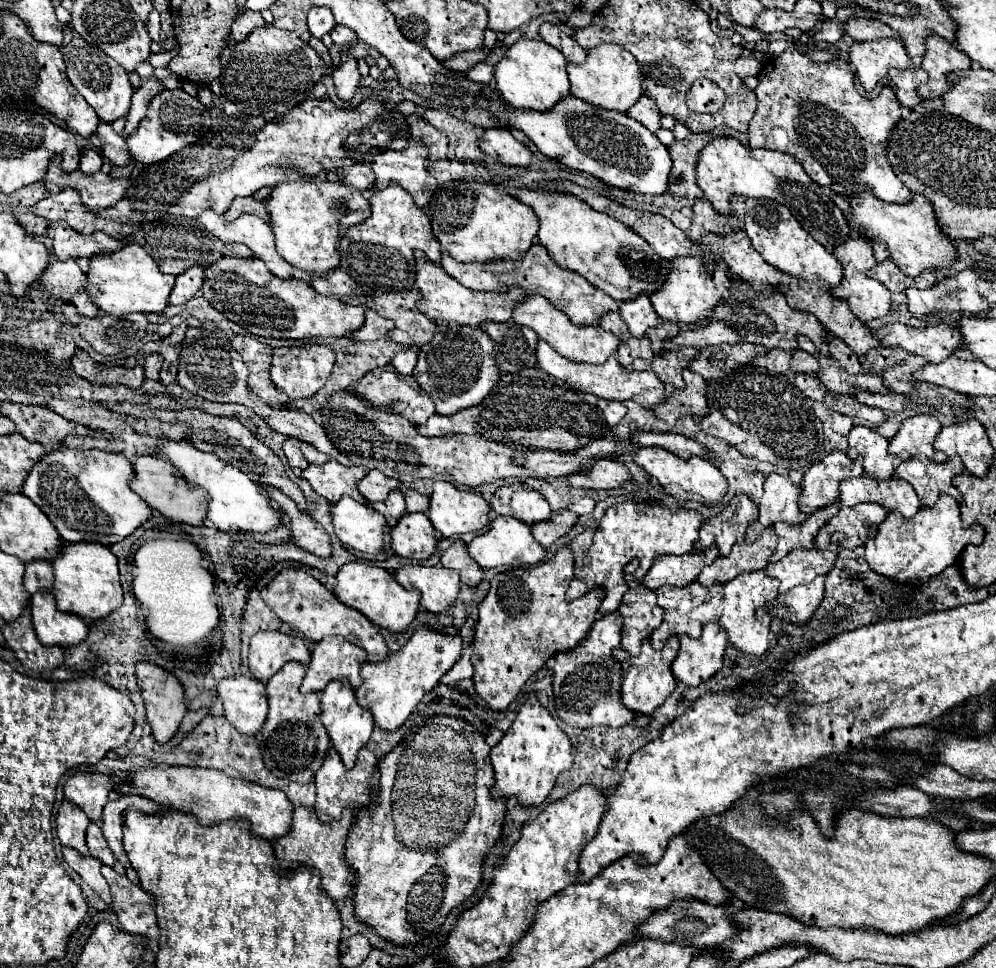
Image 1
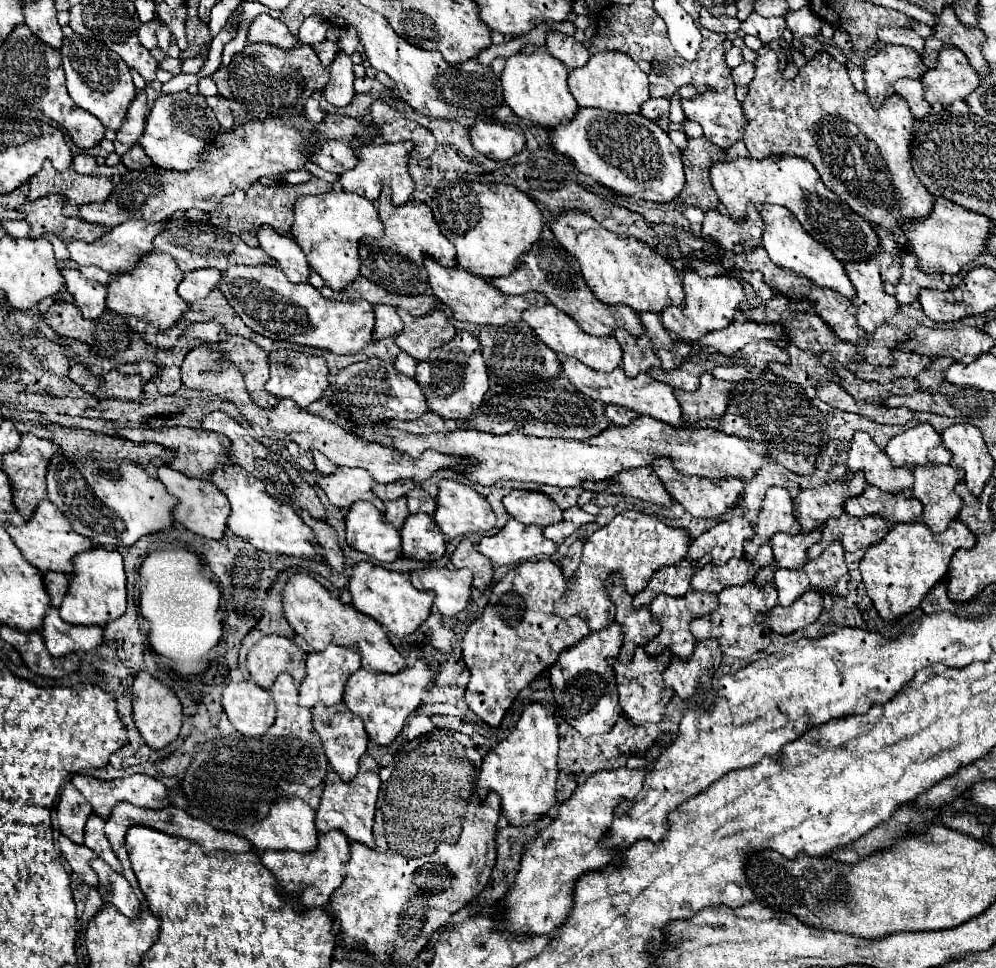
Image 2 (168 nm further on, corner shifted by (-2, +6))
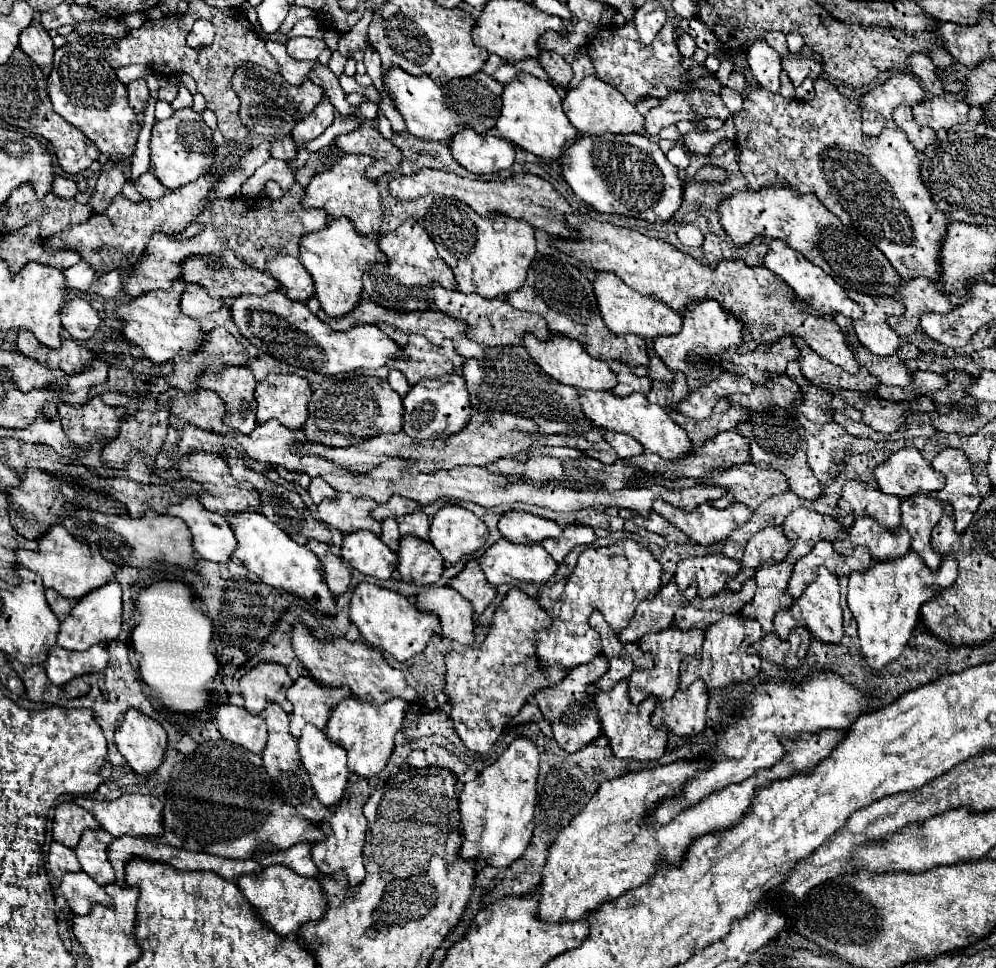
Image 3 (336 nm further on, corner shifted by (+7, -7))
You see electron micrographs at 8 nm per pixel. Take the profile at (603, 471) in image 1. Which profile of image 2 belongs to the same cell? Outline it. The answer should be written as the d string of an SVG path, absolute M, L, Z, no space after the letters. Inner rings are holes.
M652 468L642 470L622 470L618 478L610 478L606 482L596 482L598 492L610 492L610 494L626 494L634 498L642 498L654 504L670 506L670 494L664 490L662 482L654 476Z

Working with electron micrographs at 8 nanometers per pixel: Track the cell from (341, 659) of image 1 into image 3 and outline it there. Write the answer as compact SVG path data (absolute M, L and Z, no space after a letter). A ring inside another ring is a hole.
M299 677L287 691L287 701L295 707L291 715L291 733L295 739L299 739L303 727L307 723L313 723L315 727L323 729L333 707L337 703L349 699L351 691L347 687L329 689L319 685L311 677Z

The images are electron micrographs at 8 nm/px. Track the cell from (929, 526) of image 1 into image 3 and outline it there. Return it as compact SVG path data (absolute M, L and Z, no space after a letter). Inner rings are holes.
M915 551L905 553L893 561L877 561L865 573L849 575L847 605L857 621L857 635L861 643L861 655L871 669L881 669L897 659L911 637L911 631L919 623L919 609L929 599L937 597L937 591L949 589L957 579L957 561L943 559L937 571L929 571Z

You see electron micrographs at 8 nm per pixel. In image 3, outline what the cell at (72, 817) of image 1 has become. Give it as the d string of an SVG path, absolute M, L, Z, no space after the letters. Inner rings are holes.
M73 801L57 805L55 817L53 817L53 839L55 841L63 843L69 849L75 849L83 831L87 829L101 829L101 825L97 825L97 819L89 811L75 805Z

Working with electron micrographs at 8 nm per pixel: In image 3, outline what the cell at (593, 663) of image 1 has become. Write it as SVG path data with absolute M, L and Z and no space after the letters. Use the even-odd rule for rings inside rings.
M597 655L589 665L581 665L575 667L573 671L567 673L567 677L557 683L555 687L547 687L541 689L535 695L537 707L541 709L543 717L549 721L553 733L555 733L555 741L559 743L561 749L575 753L583 747L587 747L589 743L593 743L599 735L601 735L601 723L597 719L597 707L593 703L593 697L589 695L589 685L597 683L601 679L601 675L605 675L609 663L603 655Z

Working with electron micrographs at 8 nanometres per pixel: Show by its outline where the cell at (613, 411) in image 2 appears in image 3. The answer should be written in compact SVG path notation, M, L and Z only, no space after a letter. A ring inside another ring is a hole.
M605 431L605 441L611 443L611 447L615 449L615 453L623 459L627 457L635 457L643 453L643 445L639 441L635 441L633 437L625 435L625 433L613 433L613 431Z

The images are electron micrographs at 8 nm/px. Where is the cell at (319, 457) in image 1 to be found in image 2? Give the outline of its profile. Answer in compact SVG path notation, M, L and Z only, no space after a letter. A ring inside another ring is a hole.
M312 452L314 454L314 462L316 462L316 470L320 474L332 474L336 470L336 466L324 456L324 454L318 454L318 452Z

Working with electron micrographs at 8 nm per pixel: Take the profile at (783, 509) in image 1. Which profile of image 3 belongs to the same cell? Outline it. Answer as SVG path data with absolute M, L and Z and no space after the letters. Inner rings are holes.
M765 527L761 529L745 547L743 559L741 559L741 571L733 581L729 581L729 591L739 591L745 581L749 581L757 567L763 567L765 563L781 563L787 559L789 549L793 547L793 541L789 541L779 527Z

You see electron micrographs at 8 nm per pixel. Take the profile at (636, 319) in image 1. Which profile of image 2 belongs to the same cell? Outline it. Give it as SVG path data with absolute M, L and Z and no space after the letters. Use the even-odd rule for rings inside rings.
M642 312L642 314L638 314L638 318L640 318L642 326L644 326L644 334L638 336L638 346L642 346L642 348L650 346L654 350L656 348L670 348L672 346L674 340L670 338L668 330L662 326L662 320L660 320L658 314Z

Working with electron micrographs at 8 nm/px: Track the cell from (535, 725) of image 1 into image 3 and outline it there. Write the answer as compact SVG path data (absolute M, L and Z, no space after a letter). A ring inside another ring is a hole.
M515 739L503 755L483 769L475 783L465 783L459 795L459 821L463 843L461 859L483 859L493 867L509 867L527 849L533 835L535 783L539 773L539 751L529 739Z

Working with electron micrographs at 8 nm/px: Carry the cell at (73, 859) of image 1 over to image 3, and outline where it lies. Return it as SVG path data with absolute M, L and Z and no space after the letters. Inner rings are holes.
M57 841L51 843L47 861L49 861L49 869L51 869L51 873L55 875L57 881L69 871L81 871L81 863L79 863L75 851L57 843Z

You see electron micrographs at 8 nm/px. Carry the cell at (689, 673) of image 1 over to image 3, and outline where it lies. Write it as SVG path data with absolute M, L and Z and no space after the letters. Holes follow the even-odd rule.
M695 681L685 691L677 691L673 699L659 701L651 723L655 727L665 725L679 737L695 737L697 733L705 731L707 701L709 695L703 681Z

